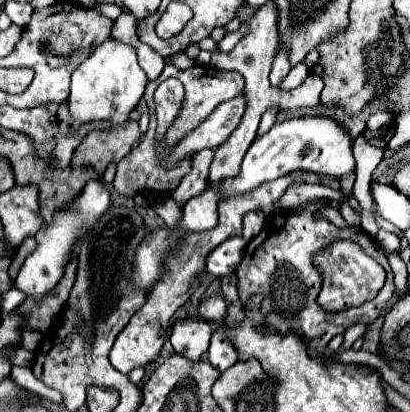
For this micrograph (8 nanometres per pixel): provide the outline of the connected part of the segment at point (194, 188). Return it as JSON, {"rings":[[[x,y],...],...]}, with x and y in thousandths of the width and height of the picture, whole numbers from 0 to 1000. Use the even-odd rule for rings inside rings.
{"rings":[[[493,362],[473,376],[468,415],[439,439],[439,449],[420,468],[420,483],[434,498],[449,498],[449,488],[488,473],[507,454],[507,405],[517,391],[517,371],[522,371],[517,362]]]}

